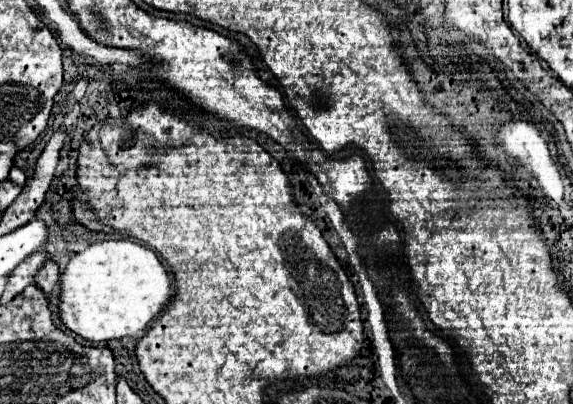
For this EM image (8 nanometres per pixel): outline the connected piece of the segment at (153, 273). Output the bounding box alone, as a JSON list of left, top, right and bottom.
[60,241,172,341]

